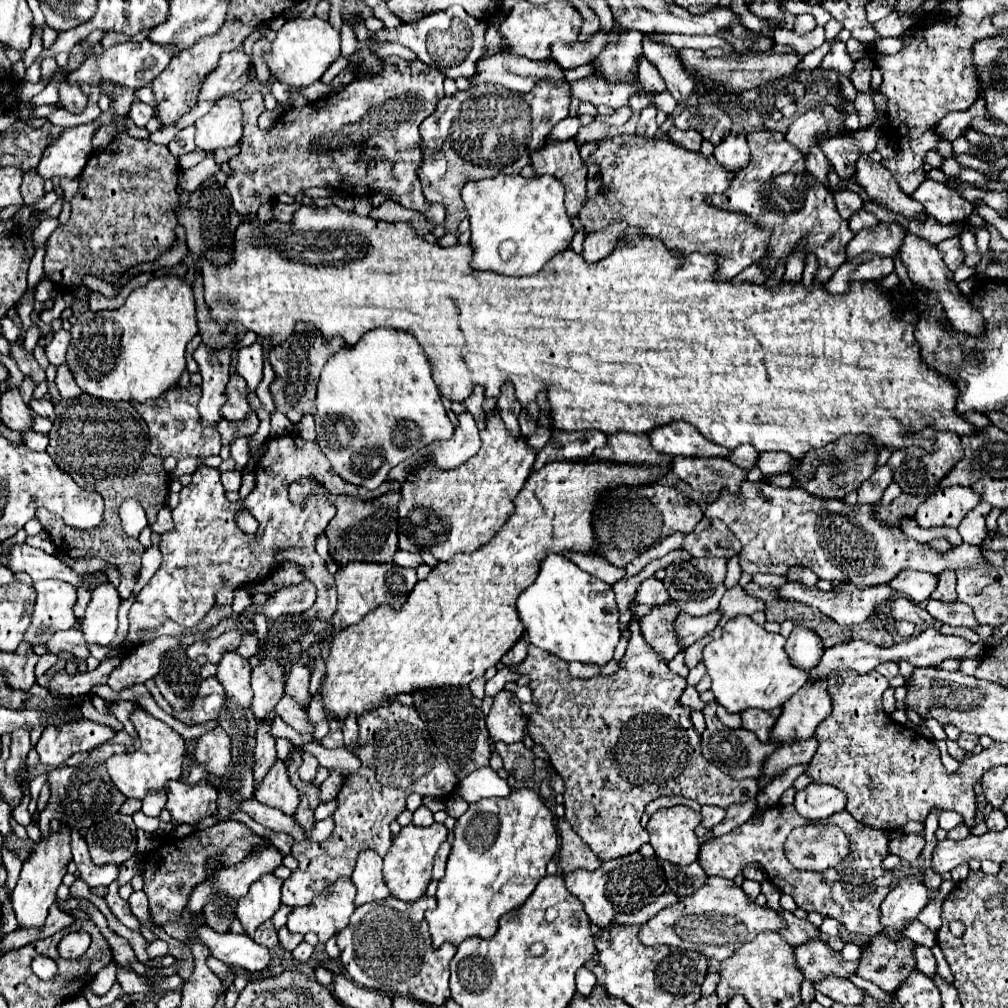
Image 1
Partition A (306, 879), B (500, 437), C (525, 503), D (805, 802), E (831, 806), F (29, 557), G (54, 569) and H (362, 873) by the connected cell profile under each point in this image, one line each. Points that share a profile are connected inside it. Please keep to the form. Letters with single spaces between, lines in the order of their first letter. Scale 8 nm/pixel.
A
B
C
D E
F G
H

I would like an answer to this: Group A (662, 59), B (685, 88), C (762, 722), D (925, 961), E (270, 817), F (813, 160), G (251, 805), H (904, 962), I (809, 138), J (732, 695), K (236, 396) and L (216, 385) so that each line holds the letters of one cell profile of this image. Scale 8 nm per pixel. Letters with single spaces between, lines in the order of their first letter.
A B
C
D
E G
F
H
I
J
K
L

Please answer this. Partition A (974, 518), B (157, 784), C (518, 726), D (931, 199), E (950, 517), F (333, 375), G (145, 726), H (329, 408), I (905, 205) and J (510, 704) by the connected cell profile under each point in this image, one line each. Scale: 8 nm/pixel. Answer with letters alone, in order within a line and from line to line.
A
B G
C J
D
E
F H
I

